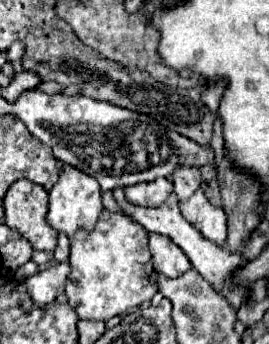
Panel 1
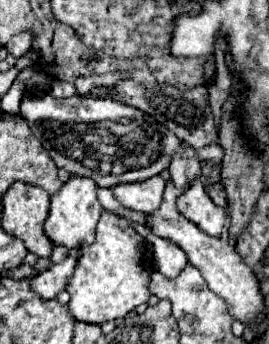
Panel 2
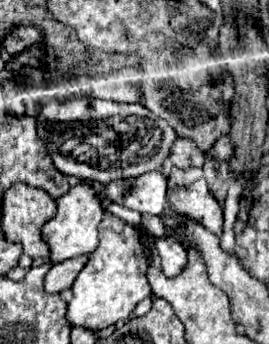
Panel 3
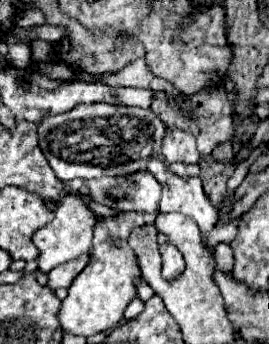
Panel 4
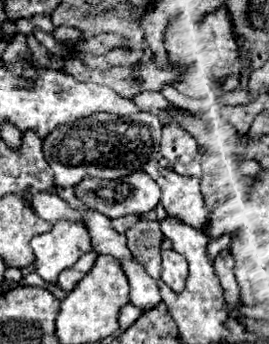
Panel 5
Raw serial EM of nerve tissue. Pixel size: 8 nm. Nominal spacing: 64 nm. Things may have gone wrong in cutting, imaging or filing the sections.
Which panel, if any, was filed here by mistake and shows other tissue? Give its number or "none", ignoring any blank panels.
none

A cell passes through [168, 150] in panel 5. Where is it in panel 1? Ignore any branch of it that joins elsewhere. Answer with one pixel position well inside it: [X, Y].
[187, 181]

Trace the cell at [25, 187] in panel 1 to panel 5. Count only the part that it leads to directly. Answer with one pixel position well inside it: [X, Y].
[15, 222]

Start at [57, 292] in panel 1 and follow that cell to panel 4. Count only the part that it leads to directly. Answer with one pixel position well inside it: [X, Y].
[60, 278]

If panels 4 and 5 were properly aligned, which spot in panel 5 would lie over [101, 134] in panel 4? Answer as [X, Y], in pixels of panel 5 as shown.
[103, 138]

